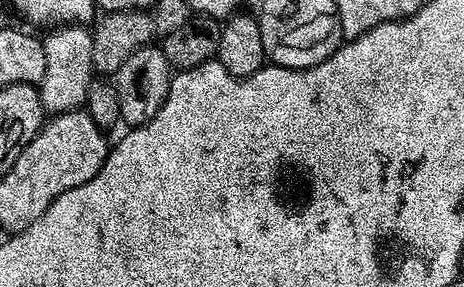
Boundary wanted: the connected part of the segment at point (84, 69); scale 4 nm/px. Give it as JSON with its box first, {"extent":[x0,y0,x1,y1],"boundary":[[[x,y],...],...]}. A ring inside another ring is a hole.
{"extent":[37,23,93,115],"boundary":[[[68,23],[52,28],[48,37],[42,38],[45,47],[45,75],[40,79],[37,86],[39,98],[43,104],[43,112],[47,115],[61,113],[73,113],[82,110],[87,103],[87,92],[93,80],[93,39],[91,29],[79,23]]]}

